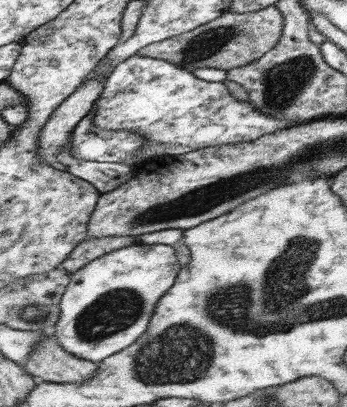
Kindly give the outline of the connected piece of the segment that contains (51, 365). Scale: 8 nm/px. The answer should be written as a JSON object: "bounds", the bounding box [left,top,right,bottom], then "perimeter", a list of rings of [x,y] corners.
{"bounds":[23,334,99,384],"perimeter":[[[53,334],[38,343],[38,349],[23,366],[27,372],[48,383],[78,384],[92,379],[99,371],[97,362],[80,359],[60,347]]]}

